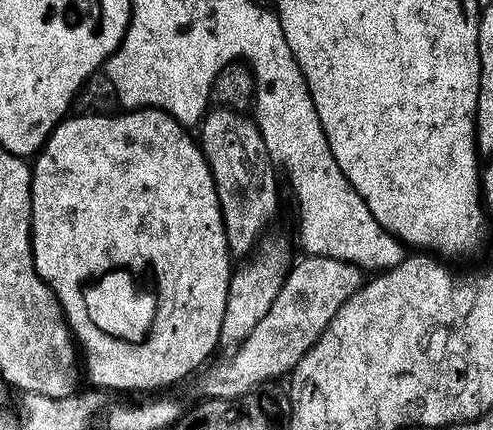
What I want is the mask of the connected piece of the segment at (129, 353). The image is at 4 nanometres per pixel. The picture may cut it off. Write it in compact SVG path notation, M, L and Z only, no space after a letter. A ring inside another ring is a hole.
M132 109L130 111L119 111L114 115L110 113L85 113L82 115L71 115L59 122L55 130L47 137L47 142L43 148L34 154L33 164L31 165L31 250L35 260L35 269L39 272L40 277L46 281L48 287L55 292L59 298L59 305L67 317L67 326L71 328L72 334L81 350L82 360L85 362L85 377L87 377L92 386L99 390L114 391L119 393L131 393L136 389L137 392L143 393L146 389L163 389L166 385L171 385L174 381L179 381L182 377L187 377L214 349L219 345L219 336L221 335L222 320L225 318L226 299L229 295L230 279L233 272L233 254L230 247L227 246L227 232L223 222L223 212L219 206L219 196L215 180L211 174L209 163L205 159L202 148L194 136L191 137L188 130L175 117L170 117L165 111L160 109Z

